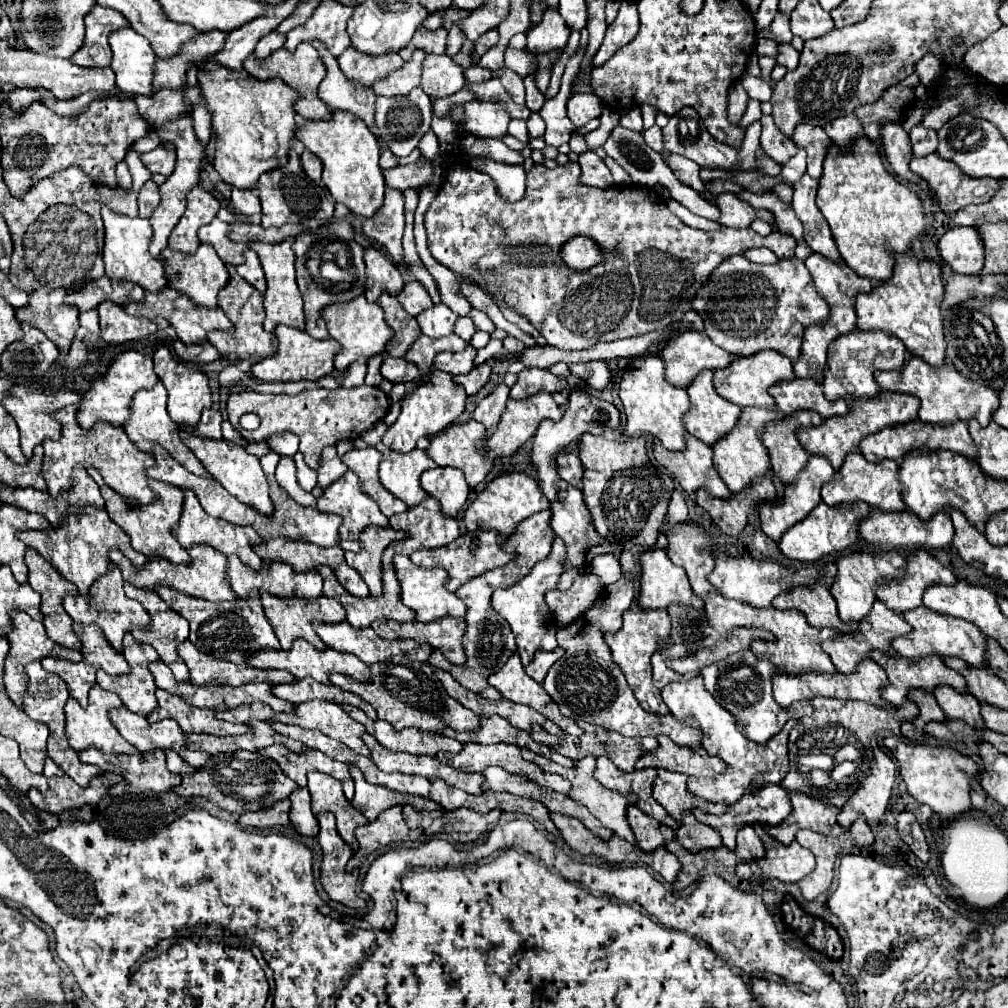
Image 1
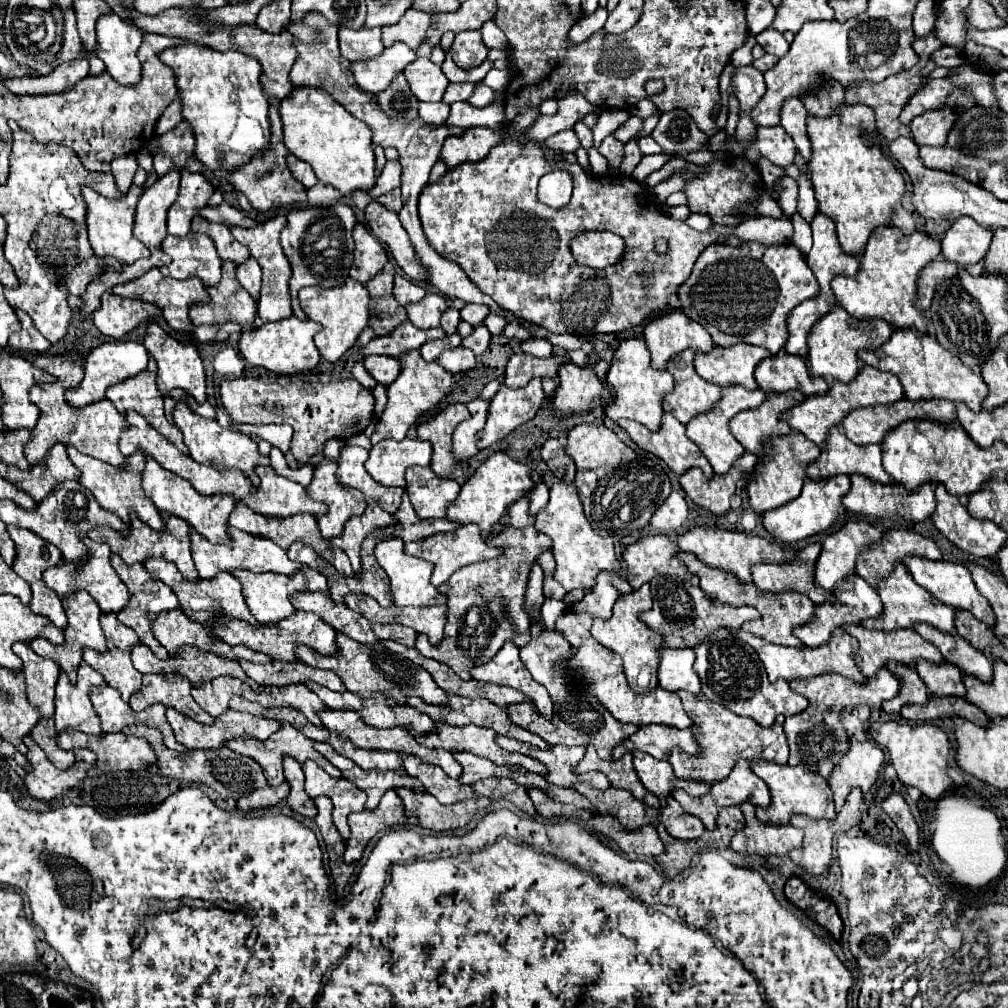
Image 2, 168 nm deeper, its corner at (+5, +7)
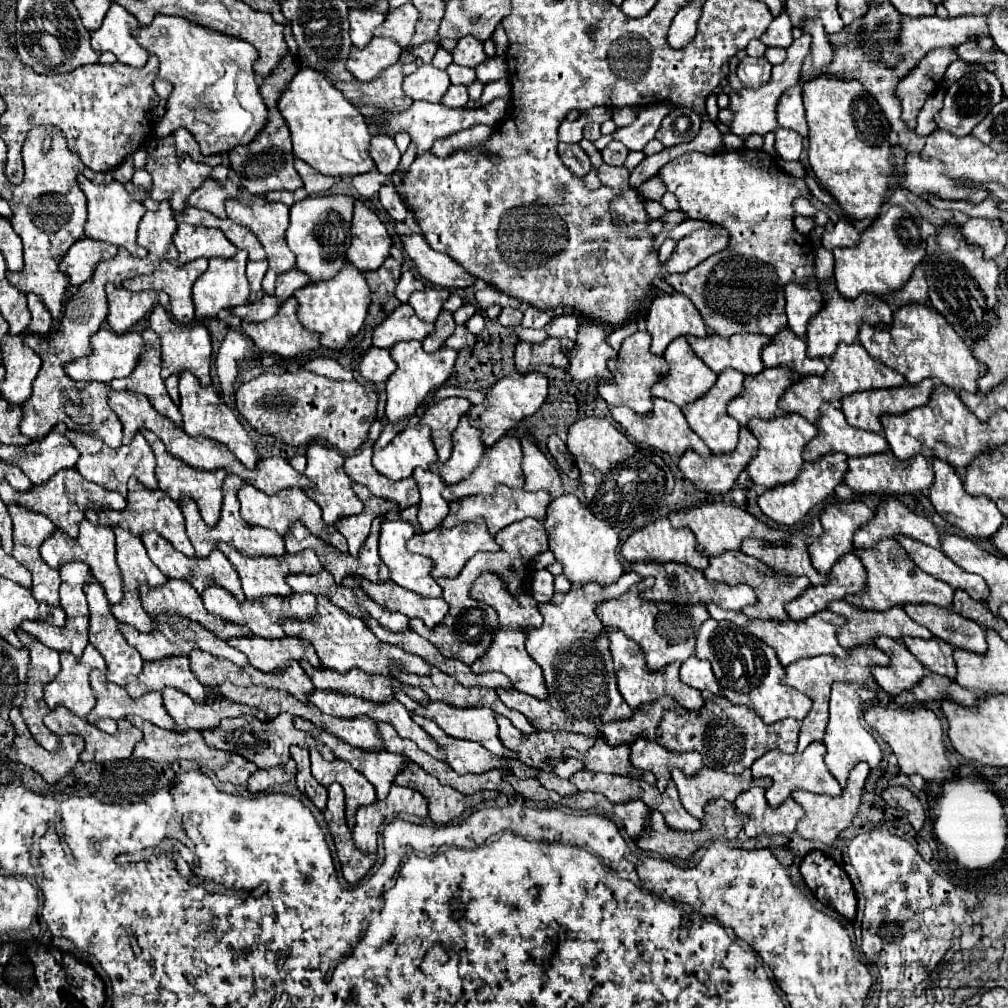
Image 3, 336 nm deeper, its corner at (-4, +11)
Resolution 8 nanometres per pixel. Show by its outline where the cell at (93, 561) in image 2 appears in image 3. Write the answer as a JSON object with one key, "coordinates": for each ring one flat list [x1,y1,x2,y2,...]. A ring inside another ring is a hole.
{"coordinates":[[82,521,80,525,80,535,78,539,66,537,64,531,56,531,54,537,48,537,48,541,42,545,40,555,44,559,44,563,48,563,54,569,60,569,62,565,66,565,66,561,88,561,88,567,94,575,94,579,102,585,108,603,116,605,122,601,124,597,124,587,122,587,122,573,118,569,116,563,116,549,114,549,114,531,106,529,106,527,94,527,88,521]]}

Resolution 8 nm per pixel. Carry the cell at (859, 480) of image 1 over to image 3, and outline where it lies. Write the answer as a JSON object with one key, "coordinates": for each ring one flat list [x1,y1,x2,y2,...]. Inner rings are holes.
{"coordinates":[[822,405,818,435,804,449,806,461,818,461,828,453,846,453,848,457,864,457,888,453,888,441,880,433,858,431,846,423,844,413,834,405]]}

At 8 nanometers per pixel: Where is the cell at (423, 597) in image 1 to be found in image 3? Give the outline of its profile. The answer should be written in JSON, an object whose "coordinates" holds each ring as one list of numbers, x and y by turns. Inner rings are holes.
{"coordinates":[[384,521,382,531,380,531,380,557,388,565,390,577,392,577,392,581,396,585,400,585,400,587,404,587,404,589,408,589,412,593,418,593,422,597,440,597,442,589,430,575,430,571,434,569,434,563,424,555,416,555,416,553,406,551,406,541,414,533,416,533,414,527,410,523,406,523,406,521]]}

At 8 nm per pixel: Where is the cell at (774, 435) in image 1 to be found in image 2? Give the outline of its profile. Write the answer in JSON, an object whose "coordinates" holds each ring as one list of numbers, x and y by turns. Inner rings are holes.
{"coordinates":[[787,391,787,393,767,393,765,403,737,413,733,421,729,423,729,429,733,437,745,447,749,453,757,453,761,457,763,441,771,435,787,435,791,427,781,421,781,413,797,403,801,403,805,395,799,391]]}

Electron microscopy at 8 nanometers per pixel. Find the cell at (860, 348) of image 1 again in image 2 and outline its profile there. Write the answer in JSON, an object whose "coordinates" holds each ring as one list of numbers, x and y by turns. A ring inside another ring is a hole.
{"coordinates":[[839,305,833,307,809,331,809,337,807,337,809,339,809,351,807,351,809,373,813,377,831,377,831,379,849,383,857,375,857,369,859,369,857,351,881,347,889,339,891,331,893,331,891,325,881,317,855,319,843,307,839,307]]}

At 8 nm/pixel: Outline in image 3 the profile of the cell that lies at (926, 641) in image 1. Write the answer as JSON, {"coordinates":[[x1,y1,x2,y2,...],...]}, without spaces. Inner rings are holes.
{"coordinates":[[882,539,874,549,870,551,854,551,868,573,868,581,866,581,866,591,862,595,850,595,846,597,848,603,866,609,866,611,886,611,892,607,904,607,908,603,914,605,936,605,936,607,952,607,952,597,954,597,954,589,944,583,938,581,934,577,930,577,928,573,924,573,920,567,914,565,912,559,908,559,908,553,902,549,902,545,898,545,896,539]]}

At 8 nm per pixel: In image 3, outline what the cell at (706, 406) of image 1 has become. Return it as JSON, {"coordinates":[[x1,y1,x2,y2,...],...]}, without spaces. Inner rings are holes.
{"coordinates":[[686,337,674,339,664,351,664,359,670,363,670,371,652,387,652,395,672,401,678,407,694,403,718,379,718,375,696,357]]}

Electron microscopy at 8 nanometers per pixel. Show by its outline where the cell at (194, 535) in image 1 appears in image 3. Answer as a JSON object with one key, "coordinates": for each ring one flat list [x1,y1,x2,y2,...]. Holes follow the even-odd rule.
{"coordinates":[[144,431,142,433,146,437,146,441,150,443,154,455,156,455,156,479,158,479,158,487,168,495,172,497,174,501,180,501,184,495,194,499,200,513,202,513,202,519,206,521,206,525,216,525,218,523,218,517,220,517,220,511,222,511,222,485,224,485,224,479,226,479,226,471,196,471,192,467,188,467,186,463,182,463,180,459,172,457,166,449,164,449,164,443,152,433,152,431]]}

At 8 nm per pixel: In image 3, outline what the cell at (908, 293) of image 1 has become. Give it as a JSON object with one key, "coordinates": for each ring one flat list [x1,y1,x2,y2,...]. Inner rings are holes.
{"coordinates":[[890,207,882,213,870,227,860,235,860,245,856,249,834,249,834,279,838,291,846,299,854,299,860,293,890,295,900,291,912,277,912,271,926,255,926,237,934,235,936,229,926,221,914,219,900,207]]}

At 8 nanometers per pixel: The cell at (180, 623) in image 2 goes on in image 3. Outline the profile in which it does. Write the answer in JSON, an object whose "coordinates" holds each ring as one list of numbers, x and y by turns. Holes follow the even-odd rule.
{"coordinates":[[170,579,166,585,162,587,142,587,142,593,140,593,140,599,142,599,142,605,144,609,148,611,150,617,158,617,158,615,164,615,164,613,174,613,174,615,180,615,180,617,186,617,186,619,192,619,200,625,204,625,208,631,212,631,218,639,222,641,228,641,232,637,252,637,250,629,246,629,244,625,234,625,234,623,226,623,224,619,212,615,212,613,206,613,204,605,202,605,202,599,200,595,196,593,194,587,190,587,186,581,182,579]]}

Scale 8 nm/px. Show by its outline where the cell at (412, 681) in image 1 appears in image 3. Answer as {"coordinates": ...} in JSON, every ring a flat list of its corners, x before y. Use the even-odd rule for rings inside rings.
{"coordinates":[[318,597,318,619,314,619,314,621,286,621,282,625,282,629,286,631,286,635,310,641,314,645,322,665,328,669,334,669,338,673,348,673,350,669,358,667,366,673,390,675,392,663,396,663,402,671,408,671,414,675,430,673,430,663,426,663,422,657,406,653,396,645,382,643,360,619,350,617,346,611,332,605,326,597]]}

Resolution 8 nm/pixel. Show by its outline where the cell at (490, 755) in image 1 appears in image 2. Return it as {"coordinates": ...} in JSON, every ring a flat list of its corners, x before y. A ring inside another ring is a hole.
{"coordinates":[[437,721,435,731,437,733,427,733,427,735,419,735,419,733,411,731,411,735,429,747,443,747,449,751,465,749,465,751,475,753,479,757,485,757,497,765,513,765,513,767,519,765,531,773,545,775,545,767,539,761,535,761,527,755,521,755,521,753,509,753,509,751,501,749,495,743,493,729,485,729,485,727,477,727,477,725,455,727,455,725,447,725,443,721]]}

